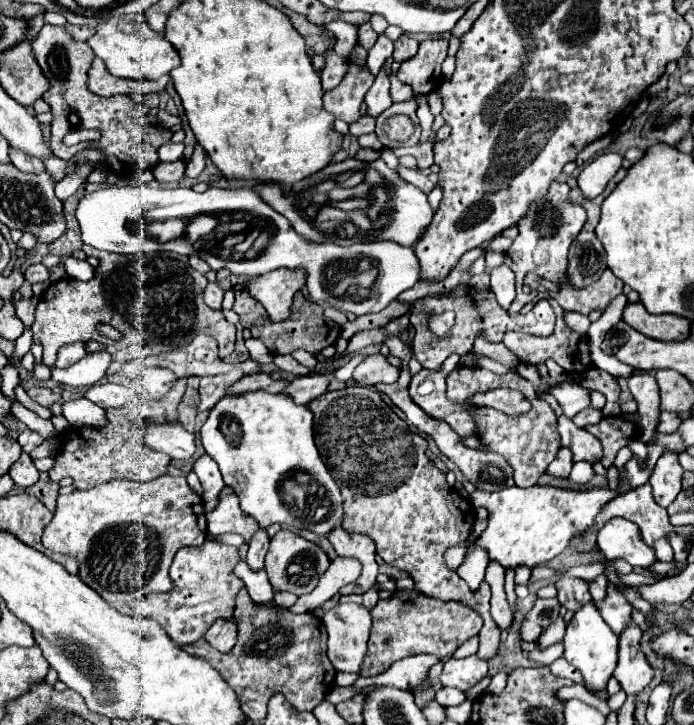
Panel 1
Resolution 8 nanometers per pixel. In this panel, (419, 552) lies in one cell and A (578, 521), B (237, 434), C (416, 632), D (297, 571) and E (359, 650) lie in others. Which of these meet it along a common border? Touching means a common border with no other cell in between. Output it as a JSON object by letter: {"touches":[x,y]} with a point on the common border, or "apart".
{"A":{"touches":[471,502]},"B":{"touches":[325,464]},"C":{"touches":[454,601]},"D":"apart","E":"apart"}

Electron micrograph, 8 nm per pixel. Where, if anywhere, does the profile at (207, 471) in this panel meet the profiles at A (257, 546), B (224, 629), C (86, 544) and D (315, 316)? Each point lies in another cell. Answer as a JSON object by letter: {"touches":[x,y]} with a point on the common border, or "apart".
{"A":"apart","B":"apart","C":{"touches":[203,505]},"D":"apart"}

